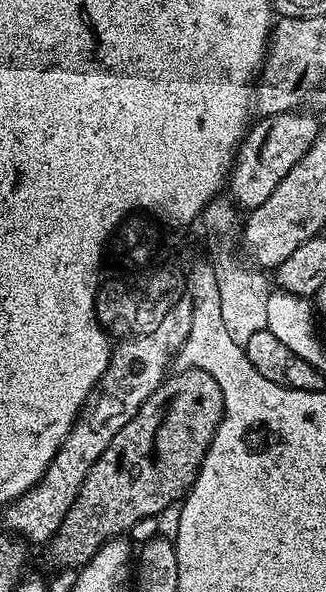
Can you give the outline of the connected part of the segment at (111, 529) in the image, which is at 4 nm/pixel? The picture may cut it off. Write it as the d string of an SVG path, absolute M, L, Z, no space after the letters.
M182 367L179 373L171 372L161 387L146 400L144 407L140 407L140 411L136 411L136 415L132 415L132 419L128 419L120 431L116 431L116 439L104 447L104 455L92 463L92 471L88 471L72 507L68 507L64 523L60 523L48 542L51 559L62 565L58 567L70 571L81 569L94 558L100 547L104 547L104 543L113 537L129 534L140 519L157 517L165 508L181 502L198 478L198 468L202 466L214 432L223 419L223 411L224 395L220 391L220 383L216 383L208 371Z

